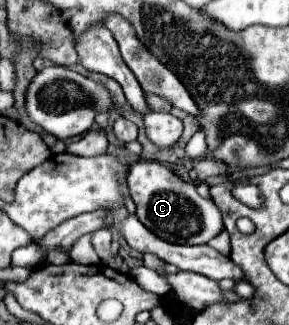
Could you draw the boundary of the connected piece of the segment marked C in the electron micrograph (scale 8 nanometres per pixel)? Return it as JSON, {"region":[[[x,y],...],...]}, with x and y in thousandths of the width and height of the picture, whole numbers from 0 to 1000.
{"region":[[[474,492],[453,511],[446,597],[474,634],[474,671],[550,732],[599,751],[716,751],[772,708],[765,646],[737,615],[682,597],[661,560],[633,560],[592,517],[536,492]]]}

